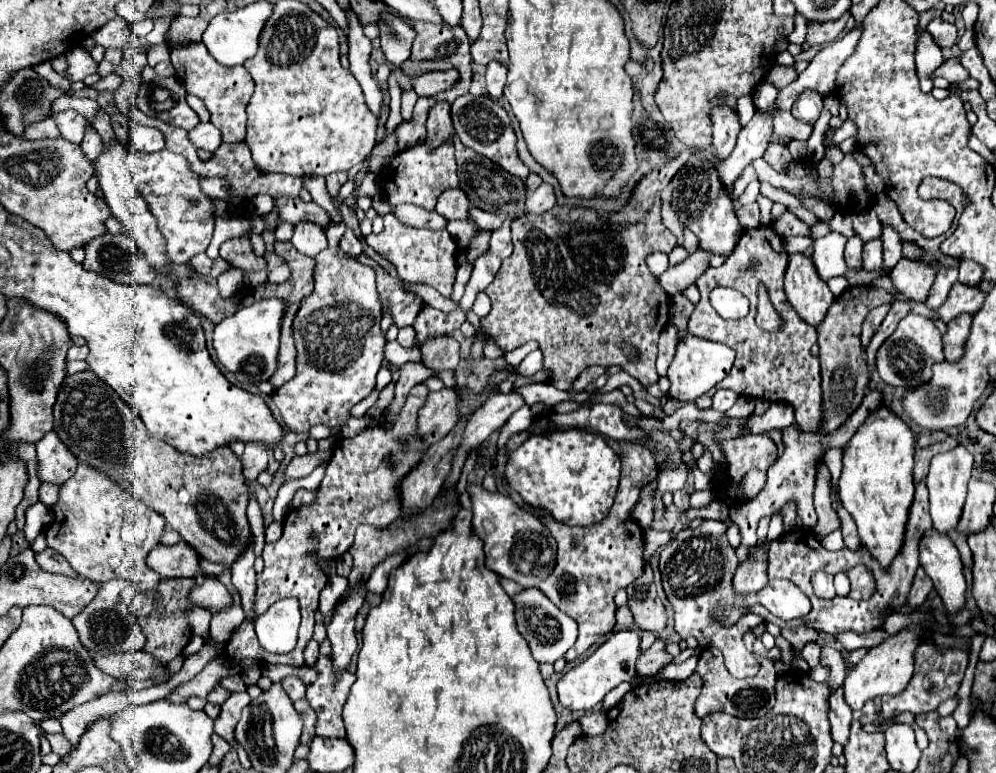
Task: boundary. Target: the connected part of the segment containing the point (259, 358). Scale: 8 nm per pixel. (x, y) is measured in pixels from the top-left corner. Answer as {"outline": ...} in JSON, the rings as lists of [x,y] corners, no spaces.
{"outline":[[[273,297],[241,307],[237,313],[215,325],[213,347],[217,351],[217,357],[231,373],[237,375],[241,383],[255,385],[267,381],[273,375],[273,369],[277,367],[283,317],[285,317],[285,303]]]}

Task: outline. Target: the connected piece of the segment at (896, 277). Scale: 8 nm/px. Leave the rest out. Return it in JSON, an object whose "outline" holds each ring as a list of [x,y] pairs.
{"outline":[[[901,259],[892,270],[893,284],[909,299],[925,301],[931,285],[933,285],[935,269],[929,263]]]}

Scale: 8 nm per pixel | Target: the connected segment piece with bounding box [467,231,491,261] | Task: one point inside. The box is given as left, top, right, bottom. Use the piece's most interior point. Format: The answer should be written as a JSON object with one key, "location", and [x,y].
{"location":[481,243]}

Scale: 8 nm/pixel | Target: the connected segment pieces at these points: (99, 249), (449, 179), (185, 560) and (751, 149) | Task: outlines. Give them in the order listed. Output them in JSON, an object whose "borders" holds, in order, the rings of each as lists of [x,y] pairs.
{"borders":[[[[111,233],[95,237],[85,245],[83,267],[119,283],[151,283],[157,277],[129,237]]],[[[429,143],[409,147],[401,151],[383,171],[383,191],[389,203],[411,203],[427,211],[435,211],[437,197],[451,187],[459,187],[453,147],[431,147]]],[[[177,543],[171,547],[157,547],[147,557],[147,565],[157,571],[161,577],[195,577],[203,575],[205,579],[219,579],[209,575],[201,567],[201,555],[187,543]]],[[[759,109],[753,115],[753,119],[741,129],[739,139],[737,139],[737,147],[733,149],[731,157],[727,157],[719,167],[719,177],[721,177],[723,185],[727,185],[727,189],[753,159],[757,159],[765,153],[767,143],[773,135],[772,120],[771,114]]]]}

